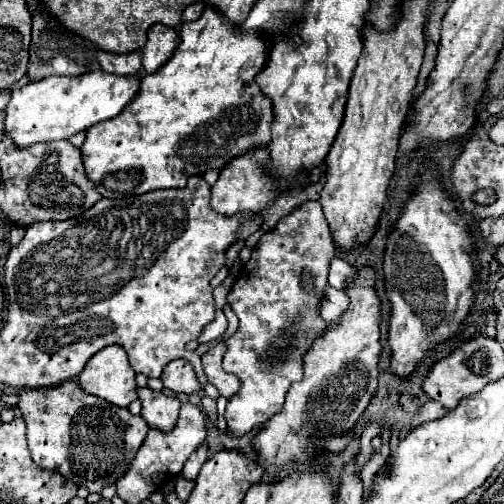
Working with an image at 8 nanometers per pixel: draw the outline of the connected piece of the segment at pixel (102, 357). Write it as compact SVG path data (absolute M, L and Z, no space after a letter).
M121 346L99 350L79 374L79 384L87 394L95 394L115 406L129 406L137 400L135 372Z

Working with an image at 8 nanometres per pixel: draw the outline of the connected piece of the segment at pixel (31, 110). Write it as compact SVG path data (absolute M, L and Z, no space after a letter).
M87 72L83 76L49 76L13 90L7 104L5 136L25 148L37 142L67 140L73 134L91 128L97 122L119 116L139 94L141 76L111 76L109 72Z

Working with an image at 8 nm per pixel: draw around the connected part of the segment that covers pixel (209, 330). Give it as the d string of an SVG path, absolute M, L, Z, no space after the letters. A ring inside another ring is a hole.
M217 308L217 310L215 310L215 320L213 320L209 326L205 326L203 334L199 336L199 342L215 340L215 338L219 338L225 330L227 330L227 318L225 318L223 310L219 310L219 308Z

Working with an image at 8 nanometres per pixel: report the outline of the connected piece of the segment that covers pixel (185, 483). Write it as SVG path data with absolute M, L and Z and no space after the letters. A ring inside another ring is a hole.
M183 474L175 476L175 492L177 492L179 500L187 500L189 498L189 494L193 490L191 486L193 486L193 480L187 480Z

